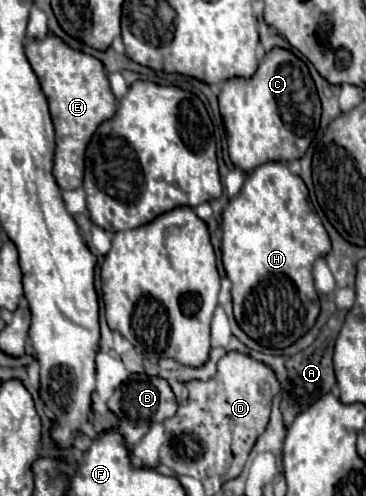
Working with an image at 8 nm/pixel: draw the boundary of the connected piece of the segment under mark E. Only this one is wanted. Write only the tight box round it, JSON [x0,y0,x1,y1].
[25,34,117,190]

